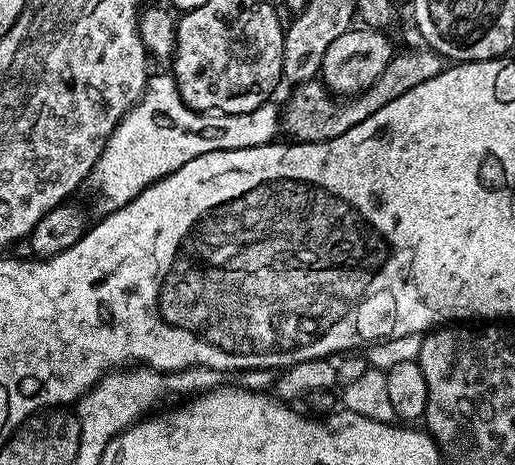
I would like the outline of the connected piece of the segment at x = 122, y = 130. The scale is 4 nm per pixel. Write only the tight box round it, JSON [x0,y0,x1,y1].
[89,74,281,213]

